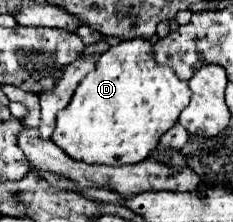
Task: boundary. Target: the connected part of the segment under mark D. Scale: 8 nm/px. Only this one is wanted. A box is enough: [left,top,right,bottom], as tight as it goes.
[51,38,191,166]

